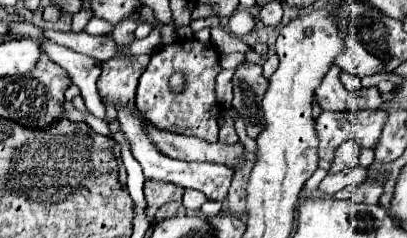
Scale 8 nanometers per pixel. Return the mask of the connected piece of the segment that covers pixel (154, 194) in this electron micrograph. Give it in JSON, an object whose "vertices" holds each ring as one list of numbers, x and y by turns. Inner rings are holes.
{"vertices":[[146,180,144,184,144,196,146,196,146,216,152,222,158,208,164,206,166,202,176,202,182,200,184,188,170,184,170,182,158,182,158,180]]}

